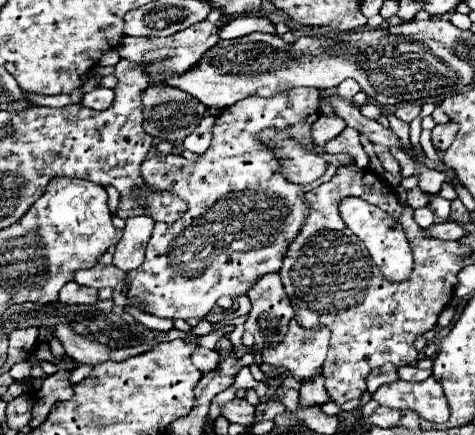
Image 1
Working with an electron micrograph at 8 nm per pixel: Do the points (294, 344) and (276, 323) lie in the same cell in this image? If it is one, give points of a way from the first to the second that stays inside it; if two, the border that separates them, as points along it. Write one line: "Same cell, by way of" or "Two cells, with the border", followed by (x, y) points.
Two cells, with the border (262, 353), (265, 349), (279, 346), (280, 342), (284, 341), (284, 338), (287, 337), (289, 325), (295, 319)

